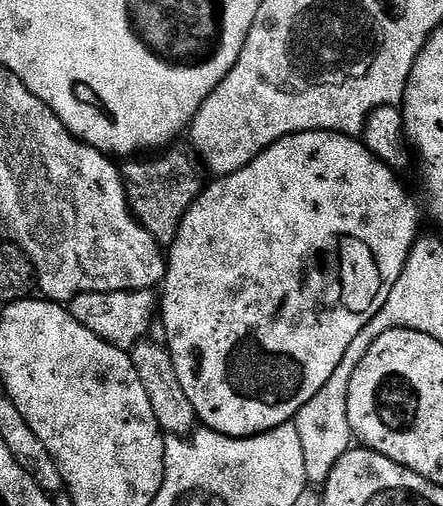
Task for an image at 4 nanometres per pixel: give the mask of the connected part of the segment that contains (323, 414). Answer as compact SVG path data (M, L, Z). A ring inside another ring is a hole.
M342 356L338 364L335 364L332 377L314 395L308 405L301 408L296 416L296 424L302 432L301 439L304 446L304 457L306 461L306 473L311 484L325 484L336 461L351 450L354 438L347 415L347 393L348 385L351 384L352 374L355 373L357 363L350 363L346 367L346 359ZM314 430L324 431L324 436L309 433Z

